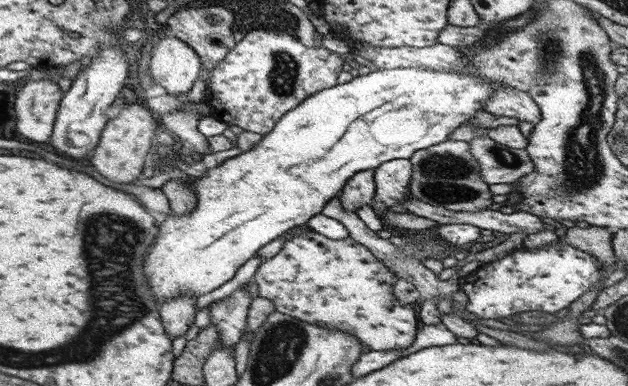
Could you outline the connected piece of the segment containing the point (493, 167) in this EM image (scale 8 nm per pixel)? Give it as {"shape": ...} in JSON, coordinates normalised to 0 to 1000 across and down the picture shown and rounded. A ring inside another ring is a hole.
{"shape":[[[764,334],[763,352],[745,370],[747,402],[760,420],[763,461],[772,477],[811,477],[849,443],[834,386],[811,383],[788,370]]]}

